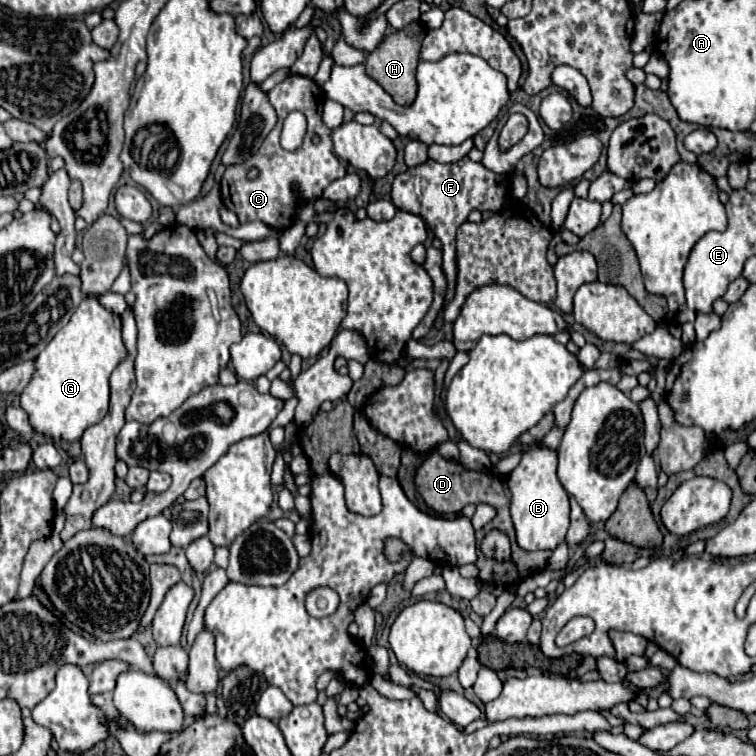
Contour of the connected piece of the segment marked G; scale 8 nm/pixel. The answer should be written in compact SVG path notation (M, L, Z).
M86 297L80 303L80 307L70 317L70 321L56 333L56 337L46 345L46 349L36 357L36 373L20 395L20 405L28 413L34 431L52 439L80 441L82 433L88 427L104 419L104 415L108 413L108 399L110 399L110 385L108 385L110 373L126 357L120 331L122 331L120 317L104 309L96 297Z

